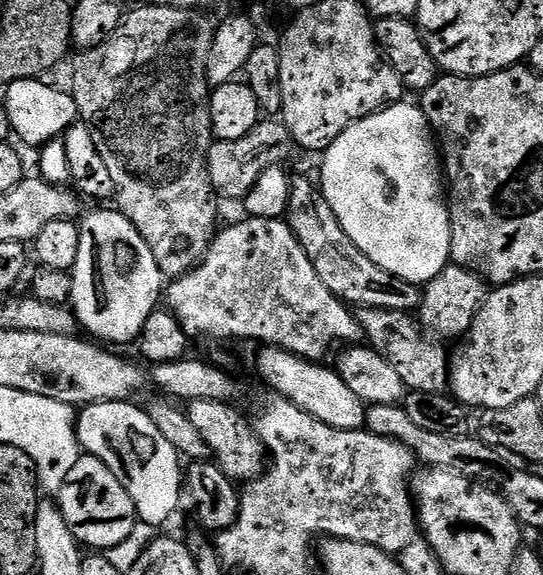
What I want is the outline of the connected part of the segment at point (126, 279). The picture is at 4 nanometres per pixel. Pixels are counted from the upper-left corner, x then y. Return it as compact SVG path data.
M106 206L99 208L99 212L87 211L80 220L80 254L76 254L72 269L70 304L79 325L85 331L87 328L95 341L131 343L137 341L144 322L159 307L164 277L148 242L140 238L128 217L117 210L109 212Z

